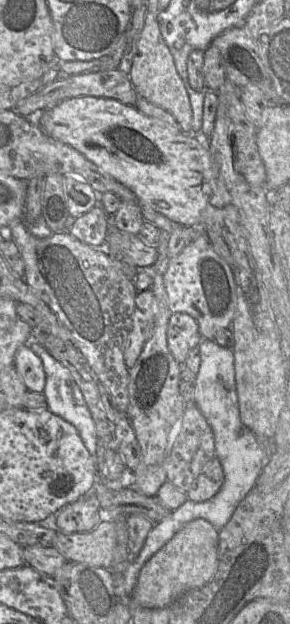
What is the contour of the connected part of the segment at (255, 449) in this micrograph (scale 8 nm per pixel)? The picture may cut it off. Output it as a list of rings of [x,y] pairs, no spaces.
[[[202,339],[198,347],[200,366],[196,373],[194,403],[209,423],[215,440],[215,457],[224,471],[224,483],[218,493],[209,500],[194,502],[187,499],[160,522],[154,524],[137,557],[131,559],[123,573],[123,583],[129,597],[129,605],[145,563],[158,552],[186,523],[202,518],[220,531],[230,520],[239,503],[255,486],[256,480],[265,465],[265,452],[255,434],[246,427],[240,418],[235,383],[234,352],[222,347],[213,339]]]

